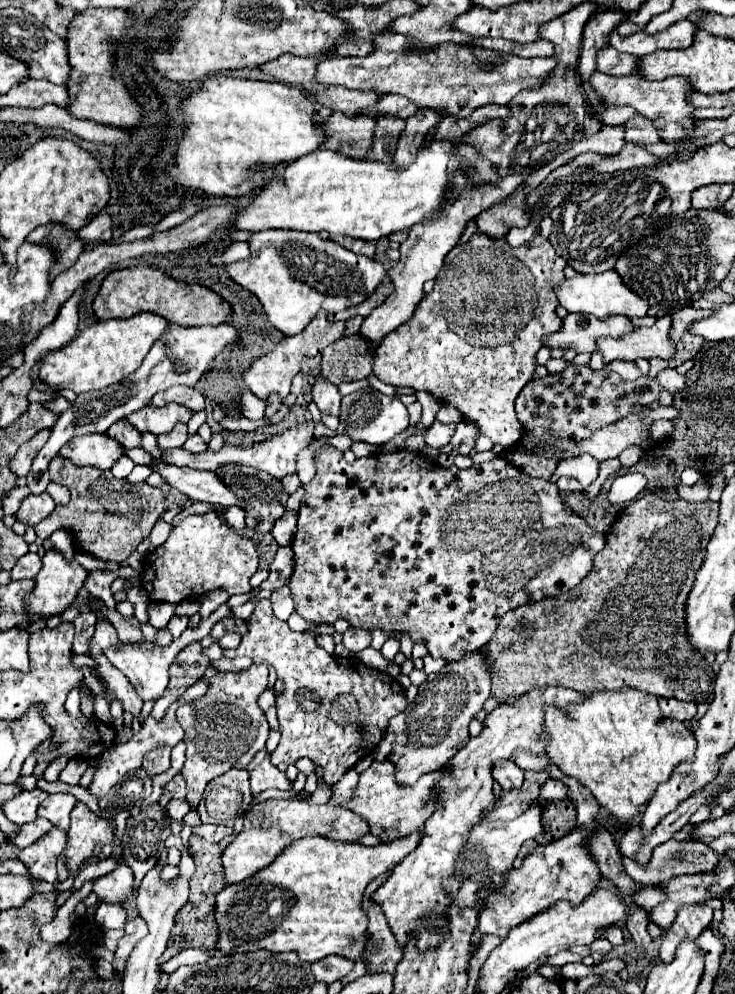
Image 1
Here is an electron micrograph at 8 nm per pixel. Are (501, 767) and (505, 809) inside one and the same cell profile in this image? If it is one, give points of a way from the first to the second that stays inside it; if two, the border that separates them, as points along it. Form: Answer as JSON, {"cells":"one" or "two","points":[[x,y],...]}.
{"cells":"two","points":[[502,791],[519,790],[522,787],[522,784],[524,783],[523,771]]}

